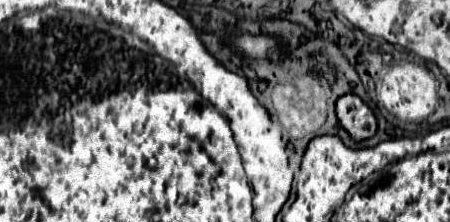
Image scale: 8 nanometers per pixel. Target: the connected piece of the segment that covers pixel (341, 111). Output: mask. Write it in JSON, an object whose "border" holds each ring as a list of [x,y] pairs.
{"border":[[[348,93],[336,101],[336,117],[352,139],[362,141],[376,133],[376,117],[360,97]]]}

